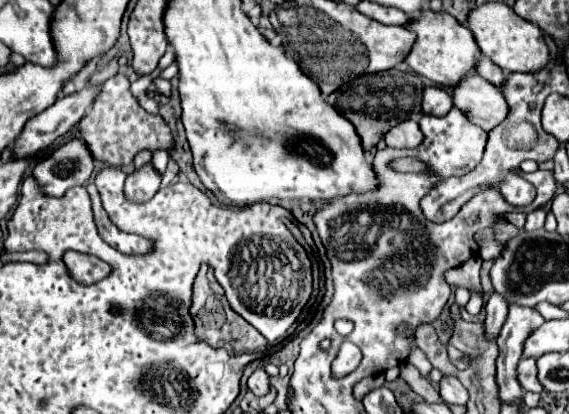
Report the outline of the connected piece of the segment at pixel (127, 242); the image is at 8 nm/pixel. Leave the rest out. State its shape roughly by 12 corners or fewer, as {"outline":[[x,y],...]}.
{"outline":[[92,182],[94,220],[106,244],[122,254],[146,254],[152,242],[126,234],[110,222],[100,194]]}

